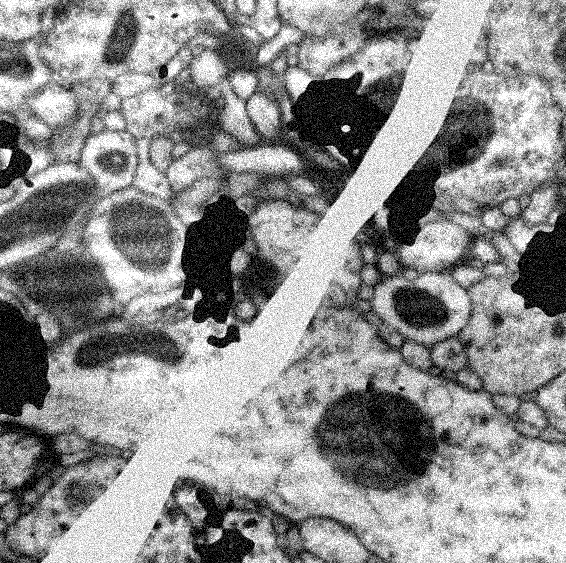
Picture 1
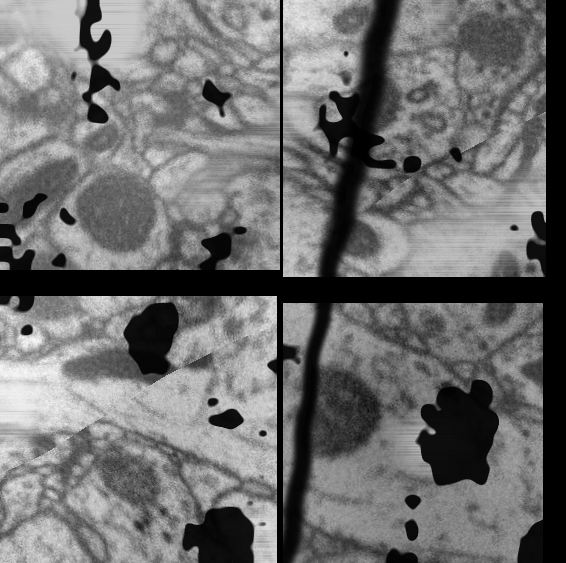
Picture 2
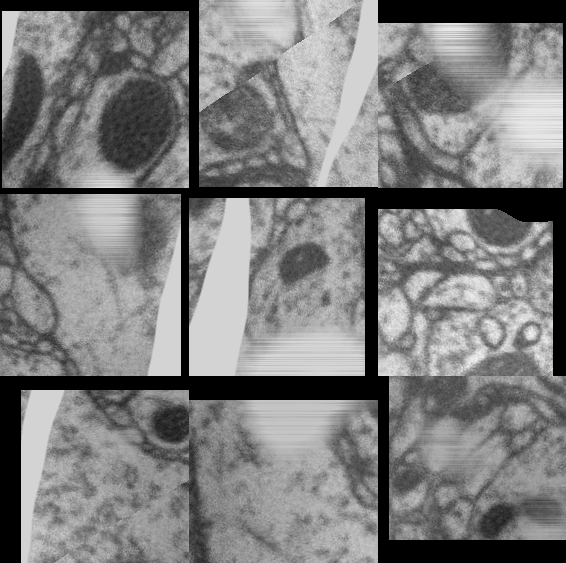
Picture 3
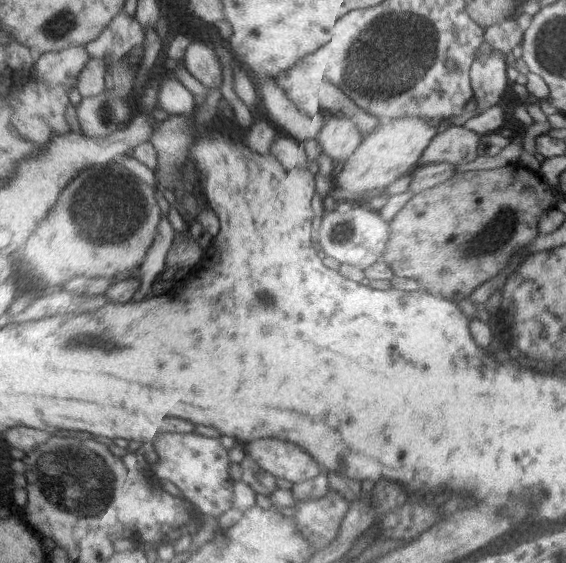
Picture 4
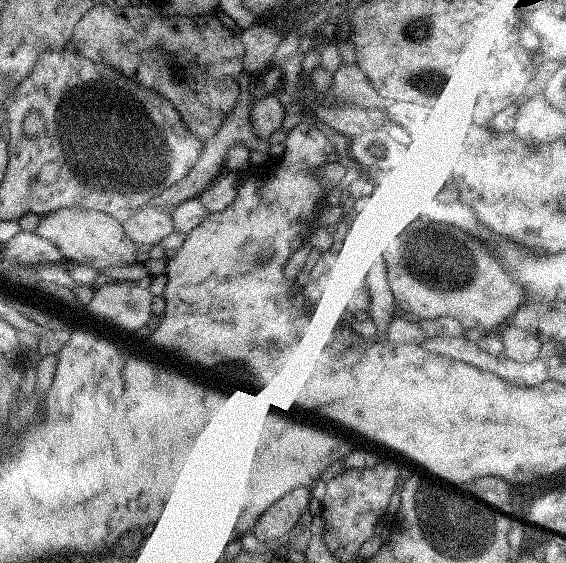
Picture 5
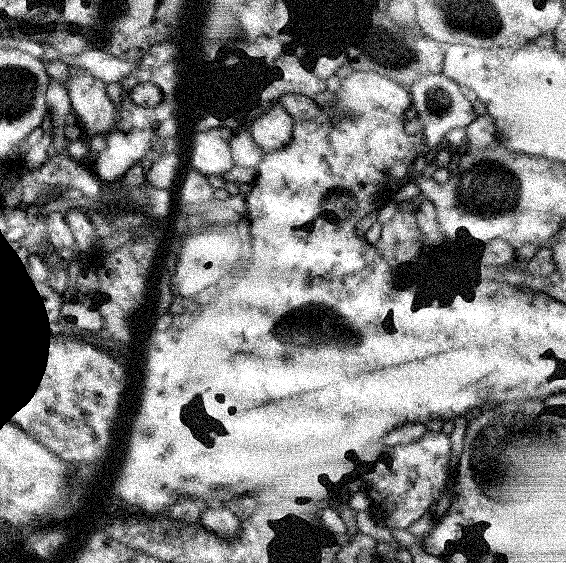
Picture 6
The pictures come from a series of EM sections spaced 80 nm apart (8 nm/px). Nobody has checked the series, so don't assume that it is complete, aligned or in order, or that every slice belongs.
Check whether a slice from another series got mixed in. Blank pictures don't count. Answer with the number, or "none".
none

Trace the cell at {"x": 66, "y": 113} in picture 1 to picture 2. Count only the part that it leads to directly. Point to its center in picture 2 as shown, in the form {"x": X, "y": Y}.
{"x": 31, "y": 70}

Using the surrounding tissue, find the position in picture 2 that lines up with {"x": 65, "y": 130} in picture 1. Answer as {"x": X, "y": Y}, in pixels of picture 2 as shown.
{"x": 50, "y": 104}

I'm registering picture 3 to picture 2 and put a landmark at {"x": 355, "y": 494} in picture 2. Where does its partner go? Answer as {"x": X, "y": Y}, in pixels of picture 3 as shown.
{"x": 52, "y": 220}

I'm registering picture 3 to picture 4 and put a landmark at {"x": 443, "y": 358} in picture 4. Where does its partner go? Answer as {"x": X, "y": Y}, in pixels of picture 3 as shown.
{"x": 337, "y": 530}

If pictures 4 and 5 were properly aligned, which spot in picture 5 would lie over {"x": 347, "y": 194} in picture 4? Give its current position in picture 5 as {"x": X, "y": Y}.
{"x": 125, "y": 271}

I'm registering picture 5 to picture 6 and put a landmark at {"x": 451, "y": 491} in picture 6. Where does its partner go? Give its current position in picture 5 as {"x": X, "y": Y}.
{"x": 395, "y": 523}

